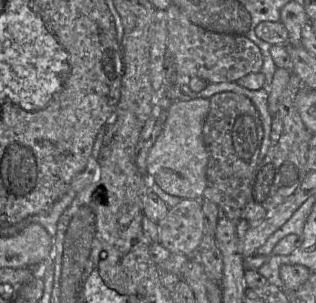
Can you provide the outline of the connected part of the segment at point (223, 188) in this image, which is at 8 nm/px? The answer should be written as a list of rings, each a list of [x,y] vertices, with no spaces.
[[[222,92],[209,99],[210,110],[203,126],[203,140],[208,152],[207,185],[203,199],[215,203],[223,215],[240,222],[245,206],[244,182],[259,163],[264,137],[259,112],[253,102],[244,95]]]

